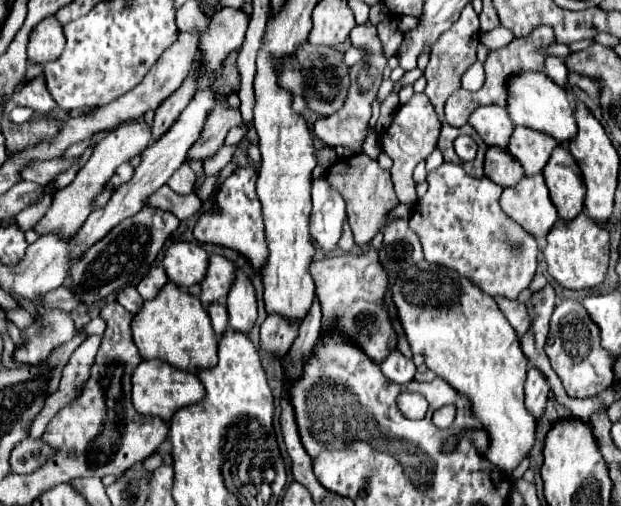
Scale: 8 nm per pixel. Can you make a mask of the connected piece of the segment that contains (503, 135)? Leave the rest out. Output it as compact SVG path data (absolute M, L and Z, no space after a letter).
M478 107L474 115L470 115L468 123L476 129L476 133L488 145L506 149L514 131L514 123L508 117L504 107Z

